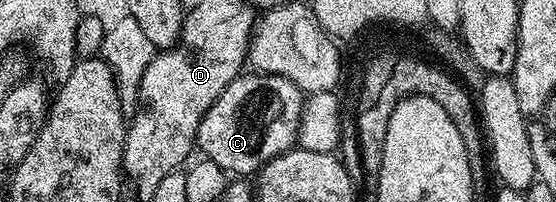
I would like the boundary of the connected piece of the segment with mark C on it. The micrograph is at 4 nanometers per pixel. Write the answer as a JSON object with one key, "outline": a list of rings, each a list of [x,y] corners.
{"outline":[[[257,71],[251,72],[249,74],[251,77],[246,77],[247,75],[240,75],[232,83],[228,83],[228,87],[222,92],[216,99],[216,103],[212,103],[212,107],[204,115],[204,119],[200,123],[198,128],[198,139],[196,142],[197,148],[202,149],[201,156],[207,161],[216,163],[225,169],[227,174],[230,175],[254,175],[257,174],[258,170],[262,166],[267,165],[272,159],[276,159],[282,153],[287,153],[289,149],[295,148],[298,139],[298,118],[302,116],[302,107],[304,104],[304,94],[301,89],[299,89],[296,83],[292,83],[288,79],[284,79],[278,75],[272,75],[271,73],[259,73]]]}

